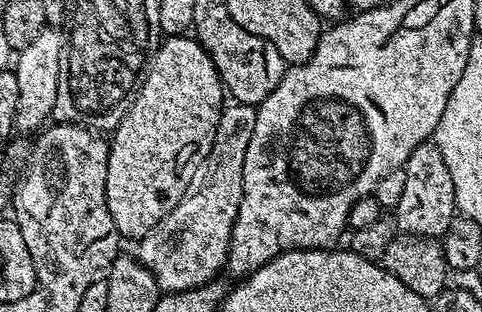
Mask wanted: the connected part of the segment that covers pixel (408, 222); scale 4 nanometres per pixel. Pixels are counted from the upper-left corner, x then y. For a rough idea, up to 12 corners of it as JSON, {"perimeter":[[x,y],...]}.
{"perimeter":[[434,141],[402,166],[396,228],[439,241],[457,215],[453,177]]}

